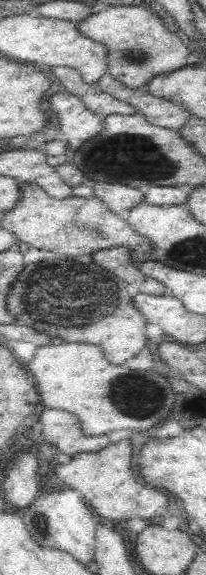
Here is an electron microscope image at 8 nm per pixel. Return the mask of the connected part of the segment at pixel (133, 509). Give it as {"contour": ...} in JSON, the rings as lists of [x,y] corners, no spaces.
{"contour":[[[120,439],[96,453],[78,454],[68,464],[56,469],[57,477],[70,487],[84,492],[84,497],[98,518],[110,522],[128,521],[140,517],[151,520],[160,517],[160,509],[168,507],[170,495],[160,491],[161,488],[144,482],[134,466],[134,443],[132,440]]]}

